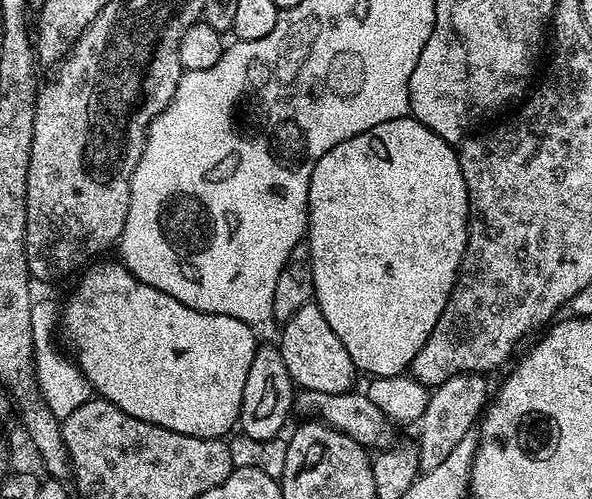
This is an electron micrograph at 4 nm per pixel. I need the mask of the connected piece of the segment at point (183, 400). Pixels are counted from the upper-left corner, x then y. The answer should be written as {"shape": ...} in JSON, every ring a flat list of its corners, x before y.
{"shape":[[108,258,97,259,91,266,83,269,84,277,80,280,80,289,65,304,62,304,62,315,58,320,59,327,61,329,64,327,64,336,68,339,69,346,72,347,73,354,71,353,71,355,74,357,74,363,88,380,91,391,97,397,118,406,118,410,122,410,142,422,157,424,166,430,174,430,178,434,190,434,194,438,227,437,229,435,227,432,231,428,235,429,240,419,242,390,246,390,246,374,250,374,250,362,254,360,258,347,258,339,256,340,255,334,252,333,255,332,253,325,242,322,238,318,230,318,226,314,206,314,194,310,190,306,178,302,178,298,170,298,170,294,139,280,119,259,104,259]]}

